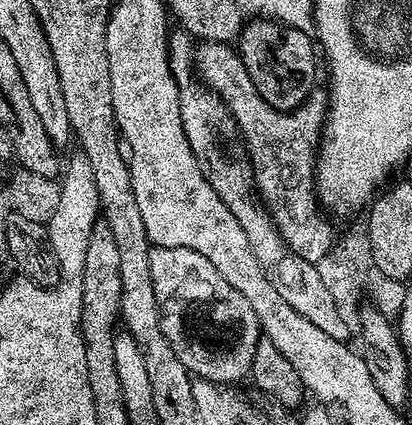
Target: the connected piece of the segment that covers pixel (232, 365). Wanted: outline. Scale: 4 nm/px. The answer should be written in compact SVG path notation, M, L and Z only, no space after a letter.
M187 248L150 249L152 290L156 290L156 306L160 314L160 330L176 350L176 358L195 377L217 384L233 385L246 380L260 339L258 319L244 299L196 250Z

